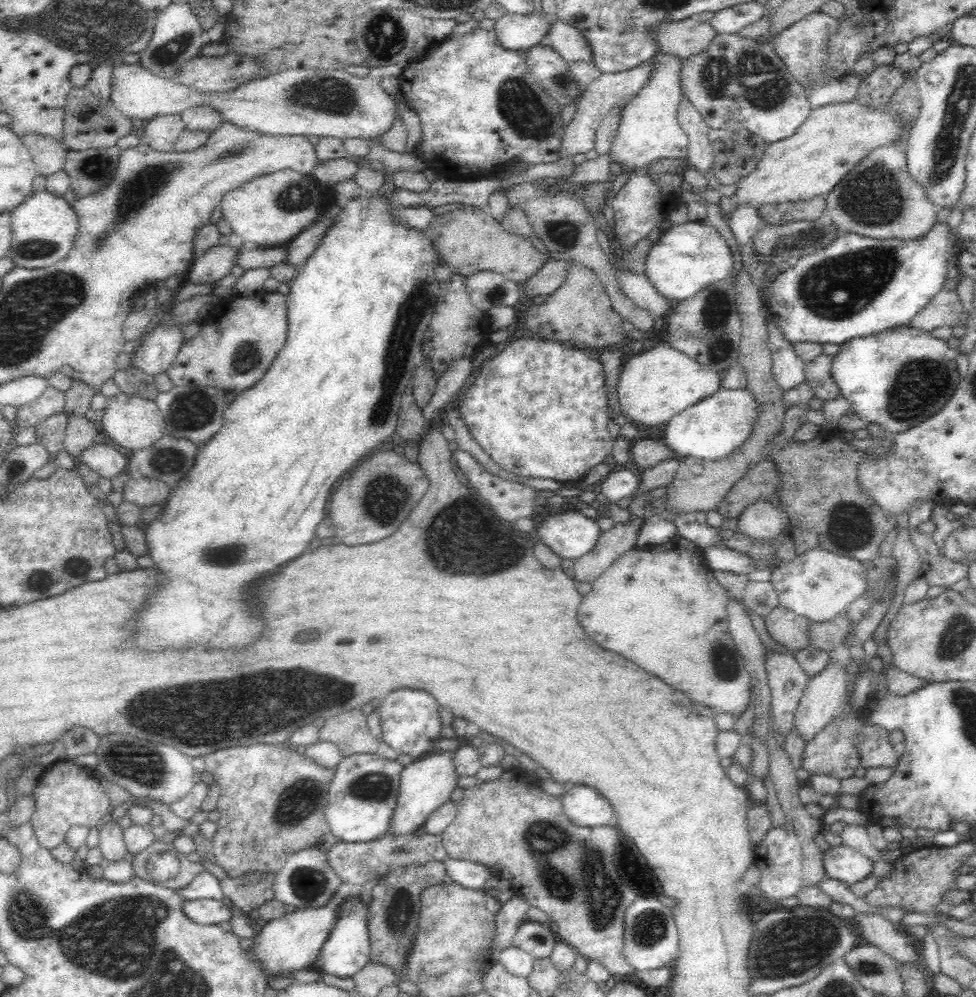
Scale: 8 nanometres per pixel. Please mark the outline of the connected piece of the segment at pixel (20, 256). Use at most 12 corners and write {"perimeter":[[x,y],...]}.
{"perimeter":[[32,192],[11,212],[6,256],[44,268],[66,258],[78,217],[65,198]]}

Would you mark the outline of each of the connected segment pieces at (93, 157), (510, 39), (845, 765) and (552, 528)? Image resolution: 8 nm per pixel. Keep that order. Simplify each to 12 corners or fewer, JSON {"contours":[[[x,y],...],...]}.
{"contours":[[[117,146],[67,152],[63,170],[78,198],[116,173]],[[543,11],[495,20],[498,42],[527,50],[547,36],[553,17]],[[852,714],[837,715],[808,739],[802,769],[855,777],[861,767]],[[578,508],[555,510],[538,540],[576,560],[596,546],[596,519]]]}

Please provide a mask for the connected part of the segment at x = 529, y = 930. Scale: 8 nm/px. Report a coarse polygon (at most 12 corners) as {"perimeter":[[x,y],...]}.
{"perimeter":[[521,922],[511,944],[535,959],[560,940],[550,926]]}

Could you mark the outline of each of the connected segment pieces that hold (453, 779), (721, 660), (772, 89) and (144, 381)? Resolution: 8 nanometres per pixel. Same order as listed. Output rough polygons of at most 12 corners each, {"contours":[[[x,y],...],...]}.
{"contours":[[[453,752],[404,767],[390,835],[415,833],[451,800]],[[697,544],[627,550],[578,622],[701,708],[751,675]],[[717,34],[683,60],[710,129],[774,143],[812,112],[766,39]],[[131,365],[112,376],[121,392],[152,400],[154,376]]]}

